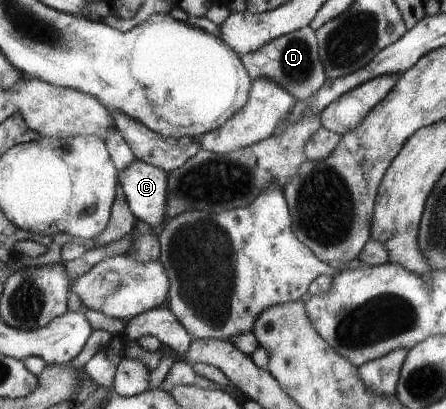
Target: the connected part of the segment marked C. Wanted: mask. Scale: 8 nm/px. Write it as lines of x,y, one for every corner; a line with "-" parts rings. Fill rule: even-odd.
135,159
120,172
120,190
137,220
160,229
166,220
168,173

